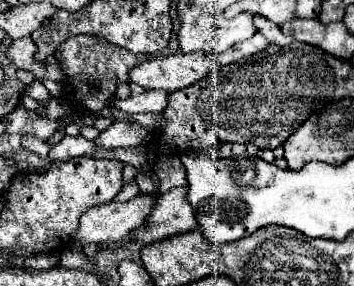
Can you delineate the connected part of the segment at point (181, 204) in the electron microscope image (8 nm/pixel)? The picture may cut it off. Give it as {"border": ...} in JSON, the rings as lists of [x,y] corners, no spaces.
{"border":[[[172,188],[166,194],[160,194],[150,214],[150,224],[146,224],[142,230],[134,230],[134,240],[140,244],[150,244],[198,228],[194,210],[186,194],[188,188]]]}

